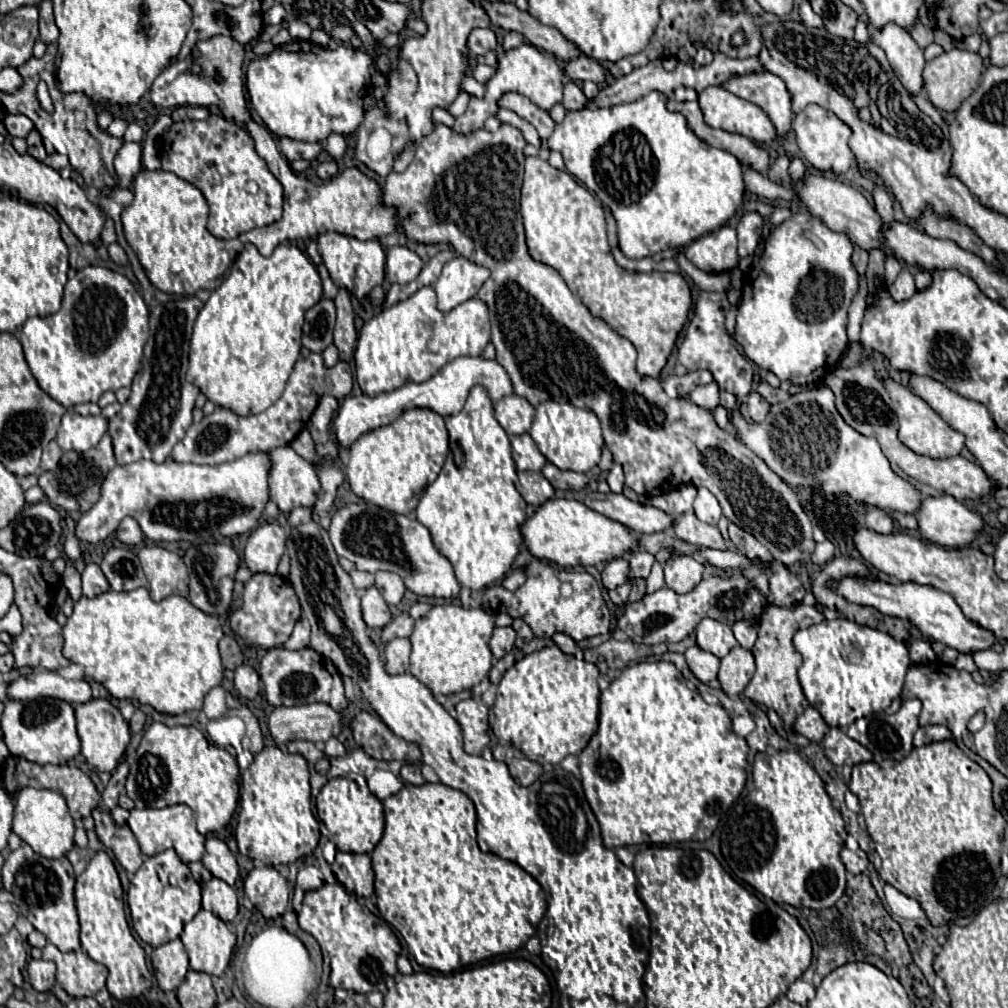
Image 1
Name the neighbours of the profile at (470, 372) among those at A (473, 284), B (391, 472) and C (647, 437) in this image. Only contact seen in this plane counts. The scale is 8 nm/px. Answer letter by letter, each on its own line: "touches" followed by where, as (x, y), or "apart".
A: apart
B: touches (394, 420)
C: touches (506, 373)

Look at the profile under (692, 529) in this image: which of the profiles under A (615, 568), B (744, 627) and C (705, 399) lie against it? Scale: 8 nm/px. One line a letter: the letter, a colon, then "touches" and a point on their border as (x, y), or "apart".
A: apart
B: apart
C: apart

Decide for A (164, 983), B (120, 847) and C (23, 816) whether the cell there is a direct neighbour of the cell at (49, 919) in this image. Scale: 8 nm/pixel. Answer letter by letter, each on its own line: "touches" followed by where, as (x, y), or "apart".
A: apart
B: apart
C: touches (40, 854)

